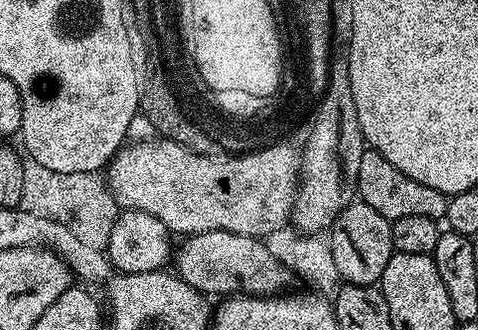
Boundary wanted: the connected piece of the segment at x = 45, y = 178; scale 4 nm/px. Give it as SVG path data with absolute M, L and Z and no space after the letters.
M27 159L22 169L22 193L18 208L31 215L53 219L69 228L73 235L97 248L104 248L109 239L119 208L107 186L106 178L93 172L59 172L44 167L41 163Z

